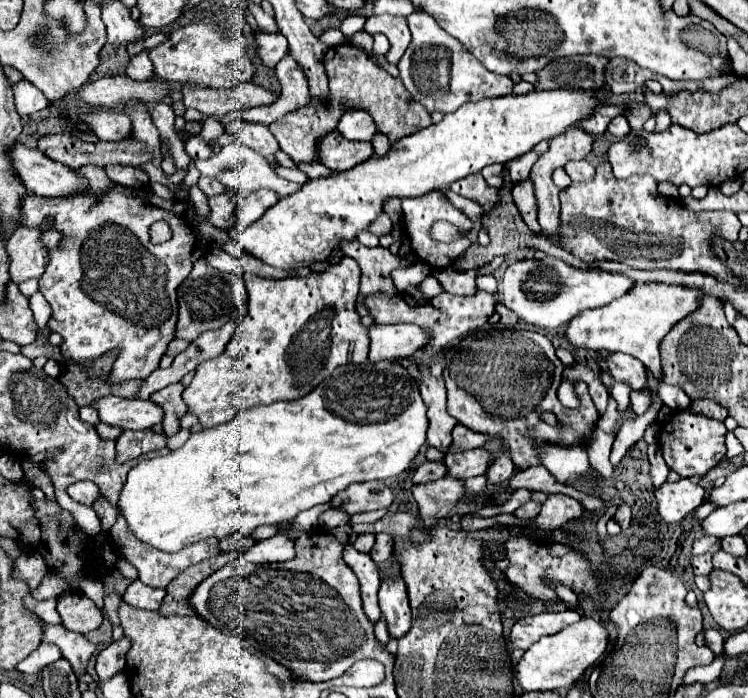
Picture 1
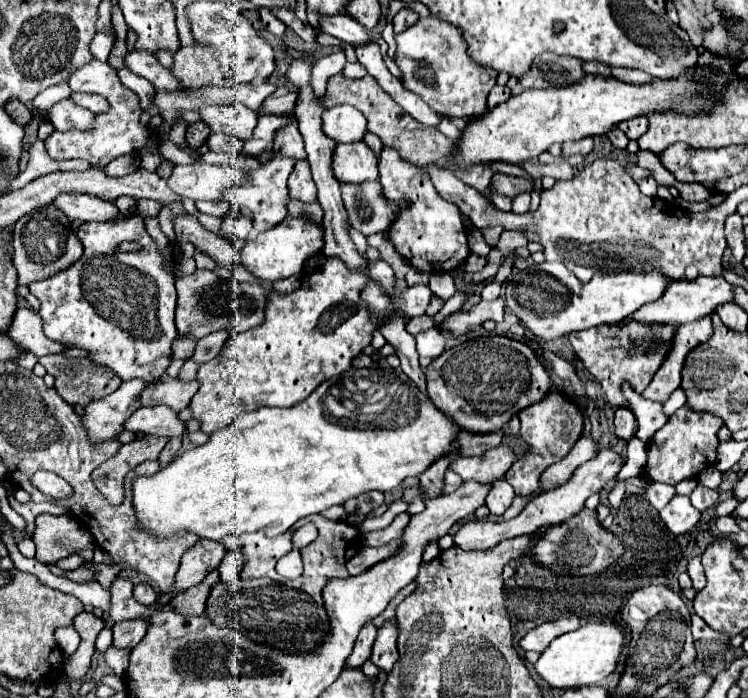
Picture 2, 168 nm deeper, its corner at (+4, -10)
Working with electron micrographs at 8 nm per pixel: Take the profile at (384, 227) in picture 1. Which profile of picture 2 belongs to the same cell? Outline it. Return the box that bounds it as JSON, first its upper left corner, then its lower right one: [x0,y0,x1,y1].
[340,180,400,236]

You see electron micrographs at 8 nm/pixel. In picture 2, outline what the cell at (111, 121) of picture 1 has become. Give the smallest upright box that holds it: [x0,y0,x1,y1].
[48,98,94,130]

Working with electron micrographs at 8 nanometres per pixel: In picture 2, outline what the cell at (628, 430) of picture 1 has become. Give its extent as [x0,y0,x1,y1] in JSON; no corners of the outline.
[630,276,732,324]

